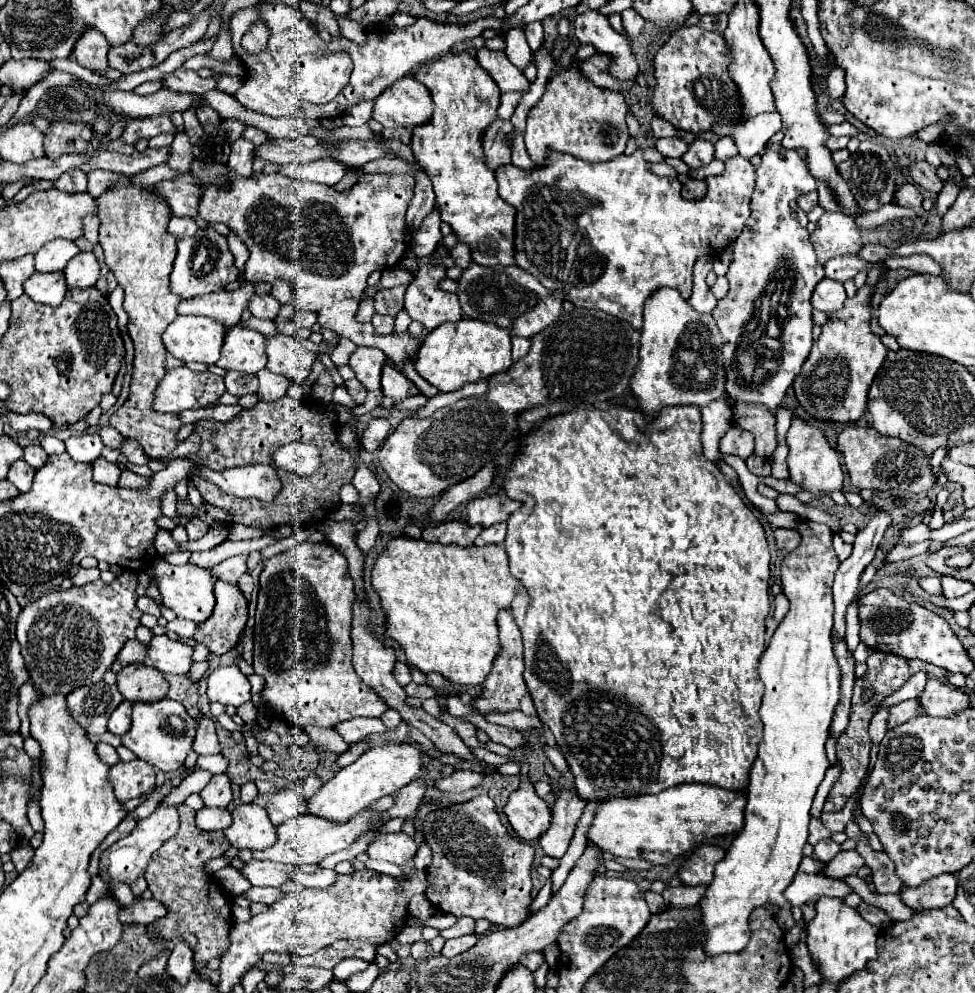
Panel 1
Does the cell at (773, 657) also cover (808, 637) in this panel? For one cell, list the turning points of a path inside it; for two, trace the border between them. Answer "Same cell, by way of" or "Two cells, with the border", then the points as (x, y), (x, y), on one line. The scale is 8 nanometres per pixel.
Same cell, by way of (781, 648)

